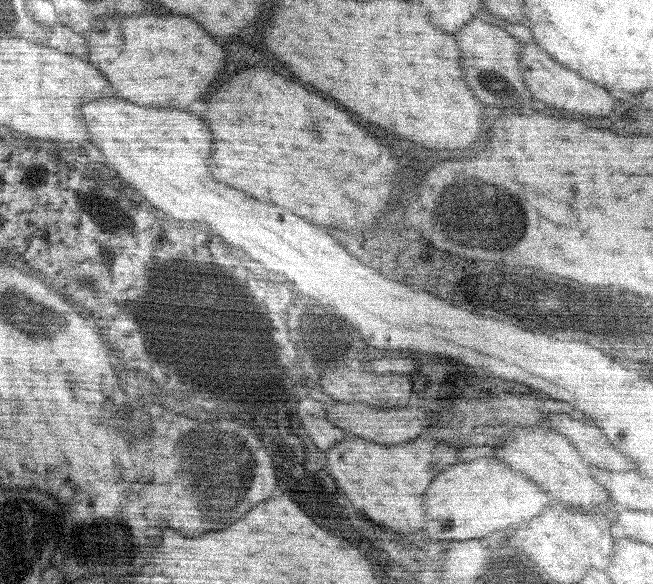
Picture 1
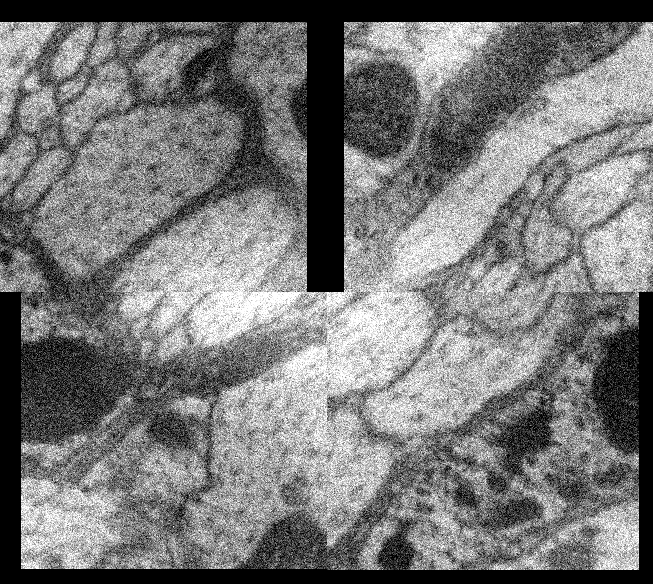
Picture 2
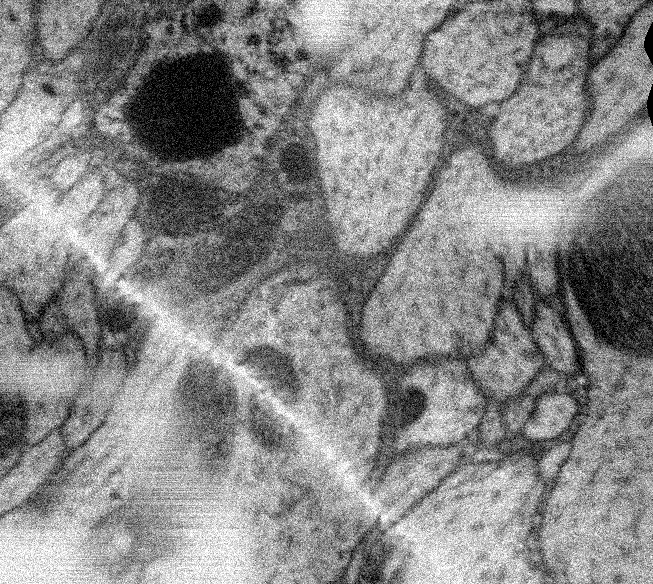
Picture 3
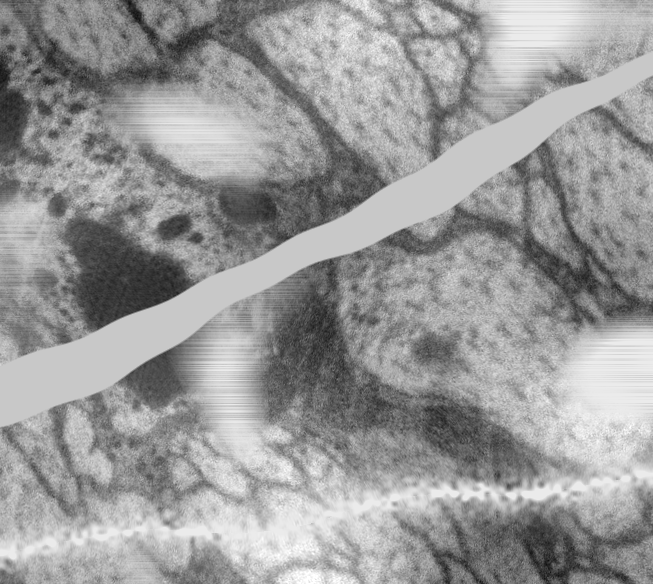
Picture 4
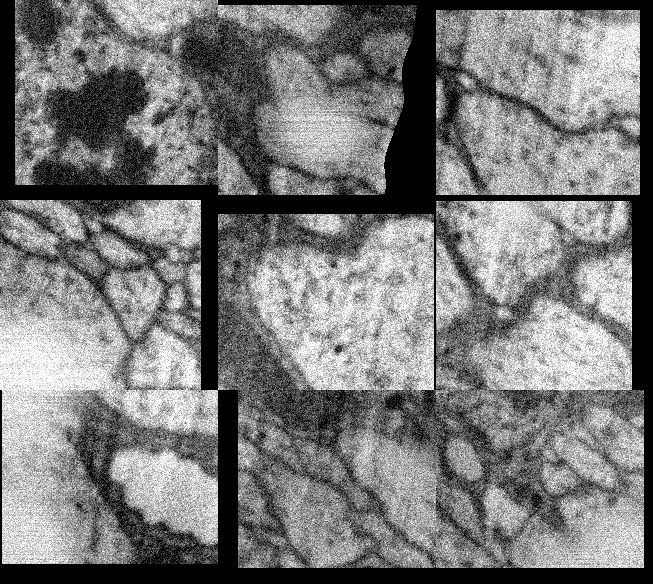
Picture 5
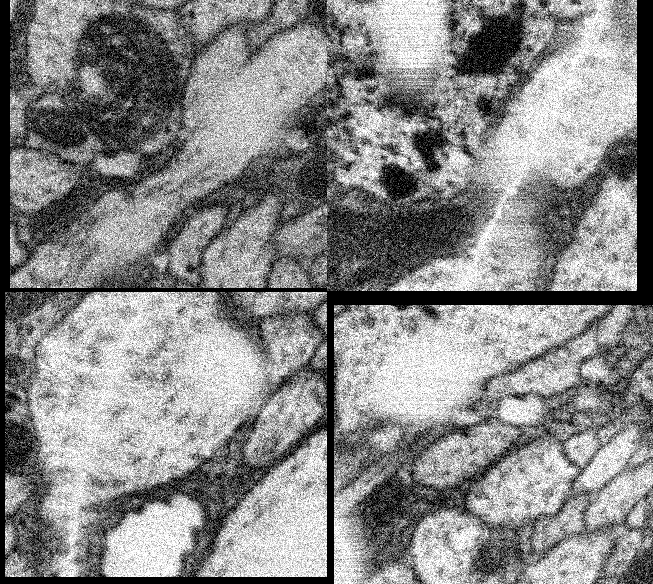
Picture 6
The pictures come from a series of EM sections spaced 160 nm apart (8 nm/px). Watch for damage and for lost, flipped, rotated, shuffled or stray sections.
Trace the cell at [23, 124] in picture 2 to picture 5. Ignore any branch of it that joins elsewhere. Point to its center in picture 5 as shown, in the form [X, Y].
[117, 253]

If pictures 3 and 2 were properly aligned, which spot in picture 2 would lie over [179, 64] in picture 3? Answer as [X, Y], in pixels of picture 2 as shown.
[36, 435]

